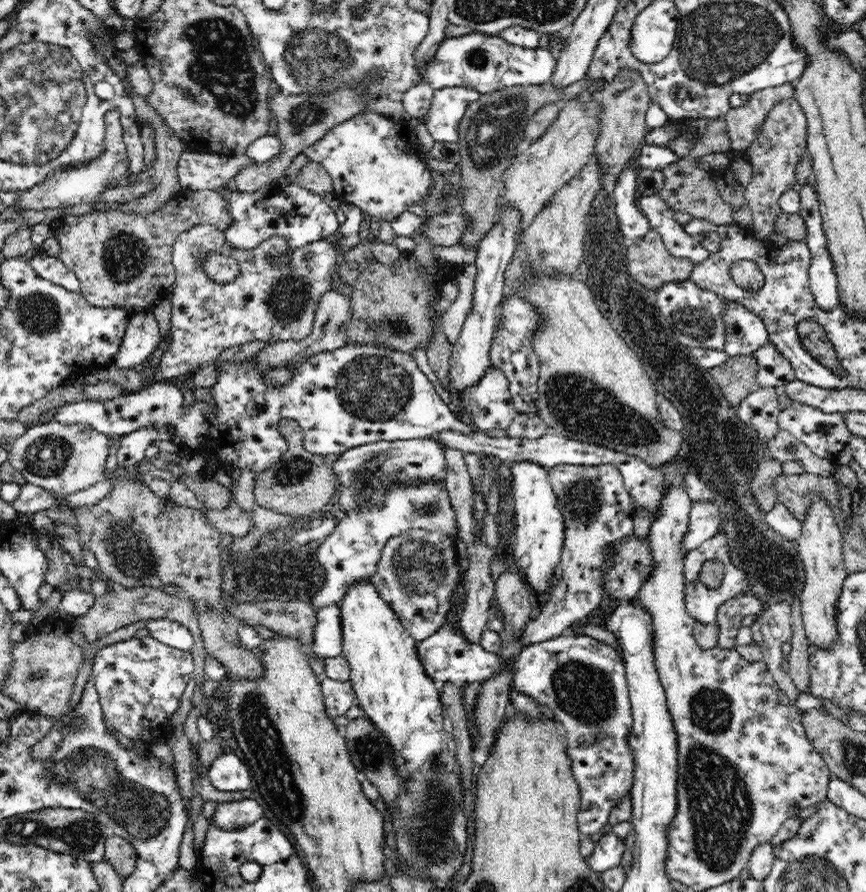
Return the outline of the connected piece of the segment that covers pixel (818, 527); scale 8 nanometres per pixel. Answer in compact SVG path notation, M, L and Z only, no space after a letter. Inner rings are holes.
M814 499L808 518L802 523L802 536L797 539L799 554L806 570L806 586L798 597L805 636L812 648L821 648L823 651L834 648L838 640L837 602L848 576L843 562L842 538L831 506L826 500Z

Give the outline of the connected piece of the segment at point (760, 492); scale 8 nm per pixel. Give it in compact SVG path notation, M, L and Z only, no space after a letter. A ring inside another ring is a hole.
M775 458L769 461L762 460L759 469L754 473L751 480L753 497L758 502L758 507L766 515L774 509L777 504L777 493L773 489L773 480L782 474L782 461Z

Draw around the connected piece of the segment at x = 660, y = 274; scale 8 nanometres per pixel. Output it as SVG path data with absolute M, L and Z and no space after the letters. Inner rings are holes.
M654 231L634 240L626 250L626 270L634 282L649 291L657 292L663 284L689 279L694 266L690 259L672 256Z

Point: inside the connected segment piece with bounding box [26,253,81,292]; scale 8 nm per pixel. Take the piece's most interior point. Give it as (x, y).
(49, 268)

